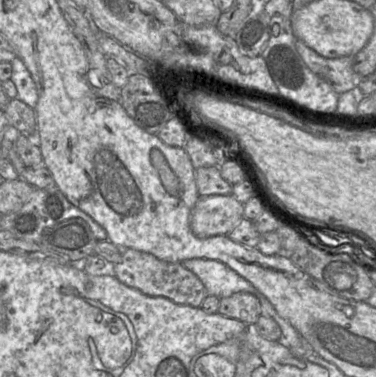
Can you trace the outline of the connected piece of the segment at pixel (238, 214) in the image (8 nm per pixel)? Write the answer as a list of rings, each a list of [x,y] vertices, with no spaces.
[[[230,195],[199,196],[190,216],[190,228],[199,238],[228,235],[243,219],[244,204]]]

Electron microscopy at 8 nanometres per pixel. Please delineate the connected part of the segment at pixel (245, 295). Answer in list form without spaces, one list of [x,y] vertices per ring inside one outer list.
[[[237,292],[220,298],[218,313],[250,324],[255,324],[262,316],[258,298],[248,292]]]

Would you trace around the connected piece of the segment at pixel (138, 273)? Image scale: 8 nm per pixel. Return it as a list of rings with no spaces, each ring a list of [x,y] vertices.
[[[123,249],[121,261],[114,265],[114,276],[123,284],[138,289],[149,296],[163,296],[175,303],[200,307],[207,296],[204,284],[192,271],[180,262],[166,262],[154,255],[135,250]]]

